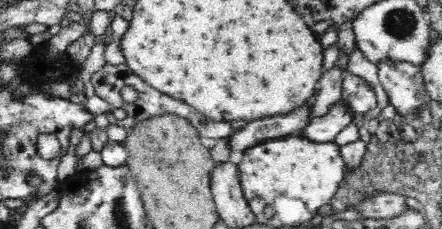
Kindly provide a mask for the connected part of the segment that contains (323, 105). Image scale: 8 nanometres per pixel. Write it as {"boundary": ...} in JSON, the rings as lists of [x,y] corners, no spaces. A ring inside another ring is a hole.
{"boundary":[[[336,64],[322,72],[320,86],[318,86],[322,92],[316,96],[318,102],[316,102],[314,108],[310,108],[310,112],[307,114],[308,118],[318,118],[328,114],[329,107],[340,100],[342,92],[341,82],[345,73],[346,68]]]}

